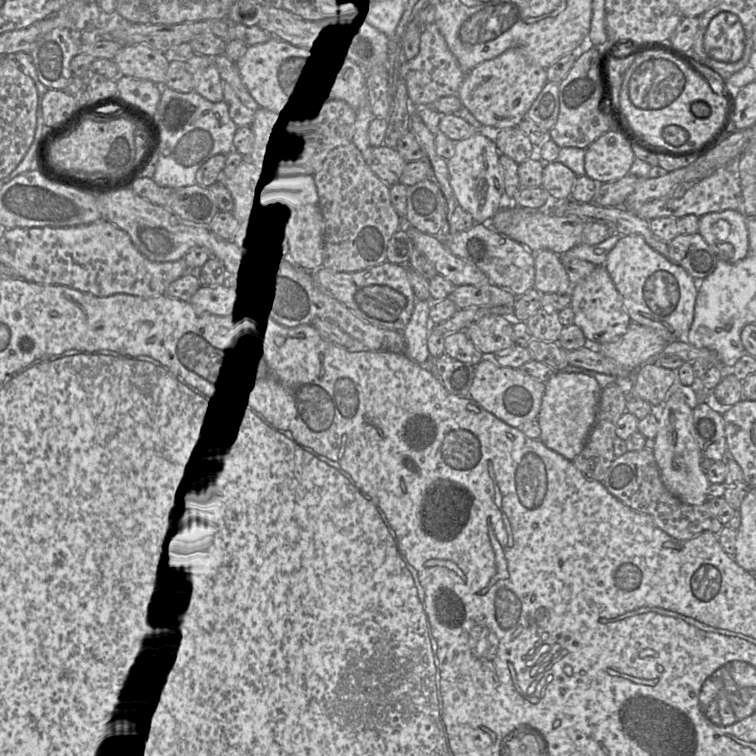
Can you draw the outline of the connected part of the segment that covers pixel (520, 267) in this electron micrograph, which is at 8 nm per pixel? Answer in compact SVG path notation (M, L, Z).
M475 224L468 231L456 232L441 240L452 254L475 264L487 275L490 283L507 289L516 297L534 288L534 253L517 241L501 235L488 224Z

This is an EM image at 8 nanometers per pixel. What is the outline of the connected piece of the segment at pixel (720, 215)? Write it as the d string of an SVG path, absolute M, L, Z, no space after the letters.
M739 210L712 212L700 217L698 233L718 260L736 263L748 254L747 217Z

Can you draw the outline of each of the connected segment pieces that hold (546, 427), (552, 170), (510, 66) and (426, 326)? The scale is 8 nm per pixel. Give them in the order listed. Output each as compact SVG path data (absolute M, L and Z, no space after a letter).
M555 373L546 383L537 415L540 441L549 449L572 461L583 449L596 421L602 388L593 377L580 373Z
M554 161L545 164L542 187L546 189L551 201L564 201L571 198L577 175L564 164Z
M511 48L470 70L457 96L463 107L468 109L479 123L503 130L517 127L526 118L528 110L547 82L546 69L530 64L520 49Z
M417 300L409 323L401 331L405 342L404 354L414 362L421 364L429 358L427 339L433 325L429 312L432 302Z

